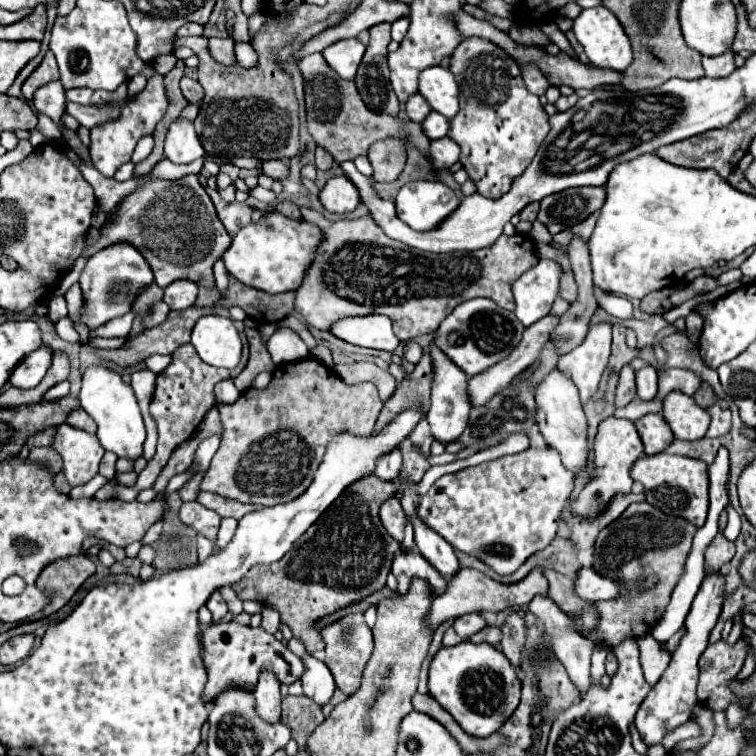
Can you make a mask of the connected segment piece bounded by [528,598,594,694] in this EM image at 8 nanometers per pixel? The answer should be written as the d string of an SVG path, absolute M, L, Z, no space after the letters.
M534 598L534 602L530 602L528 608L530 608L530 612L532 612L538 620L542 620L544 632L546 632L548 638L550 638L550 644L552 644L552 648L554 648L554 654L556 654L558 660L564 664L564 668L566 668L570 680L572 680L572 682L580 688L580 692L584 694L584 692L588 690L588 686L590 686L590 654L592 654L594 644L592 644L588 638L584 638L578 630L574 630L574 622L572 622L566 614L562 614L562 610L558 610L558 606L556 606L550 598Z

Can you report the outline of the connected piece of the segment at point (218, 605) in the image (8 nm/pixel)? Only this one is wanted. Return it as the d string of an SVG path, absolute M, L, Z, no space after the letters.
M214 592L212 596L210 596L210 600L208 600L208 610L212 612L212 616L214 616L214 622L220 622L224 616L226 616L226 612L228 612L228 608L226 608L226 602L222 600L222 596L220 596L220 592Z

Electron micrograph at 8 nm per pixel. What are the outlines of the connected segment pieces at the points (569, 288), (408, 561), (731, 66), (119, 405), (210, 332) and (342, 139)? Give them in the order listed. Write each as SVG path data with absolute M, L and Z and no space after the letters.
M562 272L560 276L560 296L566 298L568 302L574 302L576 298L576 282L572 272Z
M418 550L398 552L394 556L392 574L398 580L398 590L396 590L398 596L402 596L402 594L406 594L410 590L412 578L424 580L428 584L428 588L430 588L430 594L433 594L434 597L446 590L447 583L445 579L418 554Z
M734 52L716 56L716 58L704 56L704 58L702 58L702 64L704 64L706 76L708 76L708 78L724 78L724 76L730 76L730 74L736 70L734 56L736 56Z
M90 366L82 376L80 402L82 408L94 418L98 426L98 440L104 446L104 450L110 450L118 458L128 458L132 462L136 462L142 456L142 444L146 440L144 420L140 416L134 390L122 382L118 372L108 370L106 366Z
M208 314L198 318L192 330L192 346L198 356L218 368L232 370L240 362L242 340L230 318Z
M310 54L298 62L298 70L304 78L304 98L306 98L306 120L308 120L308 134L314 138L318 146L322 146L334 162L346 162L354 160L360 154L368 154L368 148L382 140L390 138L390 134L402 134L406 142L414 144L424 156L426 148L430 146L430 140L422 134L420 124L414 122L402 122L398 118L392 118L388 114L376 114L370 112L358 90L356 84L350 80L342 80L322 58L322 54Z

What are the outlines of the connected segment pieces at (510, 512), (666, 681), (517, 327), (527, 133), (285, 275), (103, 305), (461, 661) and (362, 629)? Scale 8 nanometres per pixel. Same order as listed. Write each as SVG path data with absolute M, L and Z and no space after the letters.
M528 448L520 454L504 456L454 474L444 474L420 498L418 516L430 530L440 534L454 550L482 560L496 574L514 574L532 554L544 550L556 536L560 512L574 488L574 472L562 466L560 454L552 448Z
M710 574L704 578L700 592L696 594L690 614L686 618L686 634L682 636L678 648L672 652L672 660L668 664L668 668L664 670L662 678L652 686L650 694L644 698L642 706L638 708L636 714L636 730L640 732L642 740L652 746L652 744L660 744L662 738L672 732L676 726L684 724L690 720L694 706L698 704L696 700L696 684L698 684L698 658L700 654L706 650L708 646L708 636L714 628L714 624L718 622L720 610L722 610L722 602L724 602L724 576L722 574Z
M474 298L458 304L454 312L440 324L440 328L436 330L436 346L460 370L464 370L468 376L474 376L506 358L506 354L510 354L510 350L522 338L522 332L524 326L522 322L518 322L514 312L502 310L498 304L486 298Z
M482 38L462 40L450 56L450 72L456 76L460 88L460 110L450 118L448 136L460 146L460 164L476 184L476 190L486 198L500 198L510 190L512 180L524 174L536 156L536 150L544 142L550 128L548 114L544 112L538 96L526 90L520 66L492 42L482 42Z
M272 212L258 222L250 222L240 228L230 248L224 252L224 264L226 270L246 286L260 288L268 294L282 294L300 288L320 244L322 230L316 224L292 220L280 212Z
M118 244L118 246L108 246L106 250L96 252L86 262L78 282L84 296L80 322L86 324L88 330L92 332L98 326L110 322L112 318L130 312L136 296L154 282L154 274L138 250L134 250L130 244Z
M460 642L450 648L440 648L430 662L428 688L440 706L446 708L470 736L494 734L520 702L520 680L514 668L506 662L500 648L490 644Z
M352 614L352 616L342 618L336 624L330 624L326 628L322 628L322 636L324 636L324 642L326 642L326 660L324 660L324 664L332 672L334 680L336 680L336 686L346 696L352 696L360 688L364 666L366 666L366 662L368 662L368 658L370 658L370 654L374 650L372 632L364 624L362 614Z

